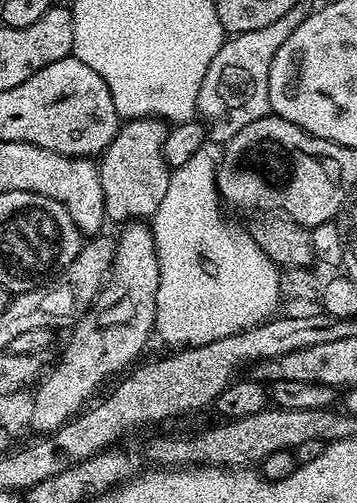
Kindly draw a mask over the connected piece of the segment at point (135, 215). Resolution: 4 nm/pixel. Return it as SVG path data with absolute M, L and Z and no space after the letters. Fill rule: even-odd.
M160 118L129 119L121 123L116 137L98 160L104 214L109 221L143 221L155 216L158 206L162 206L170 175L164 160L164 139L169 131L169 125Z

